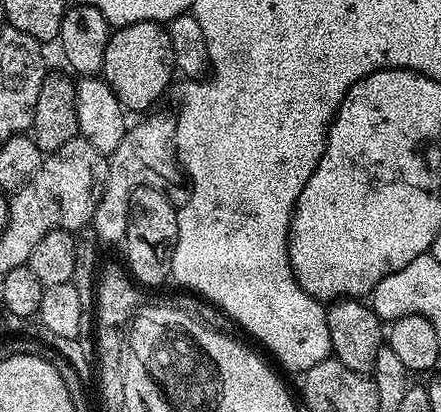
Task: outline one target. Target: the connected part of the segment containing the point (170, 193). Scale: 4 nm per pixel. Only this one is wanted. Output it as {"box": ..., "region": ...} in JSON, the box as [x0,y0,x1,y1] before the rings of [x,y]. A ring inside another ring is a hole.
{"box":[92,114,188,243],"region":[[[147,114],[137,125],[129,128],[120,145],[116,145],[116,149],[108,156],[110,172],[106,192],[96,205],[96,213],[92,220],[92,228],[102,243],[125,240],[126,209],[130,206],[130,195],[137,187],[154,187],[157,191],[162,191],[175,205],[186,202],[188,187],[185,182],[178,183],[180,168],[174,153],[175,116],[154,114]]]}

